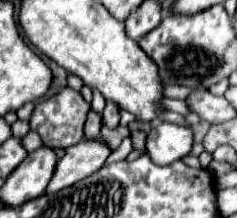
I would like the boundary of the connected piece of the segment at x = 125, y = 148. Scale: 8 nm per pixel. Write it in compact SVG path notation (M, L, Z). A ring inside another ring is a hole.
M131 137L125 138L121 145L110 154L110 157L106 160L106 163L114 163L125 160L129 153L133 150L133 144Z

